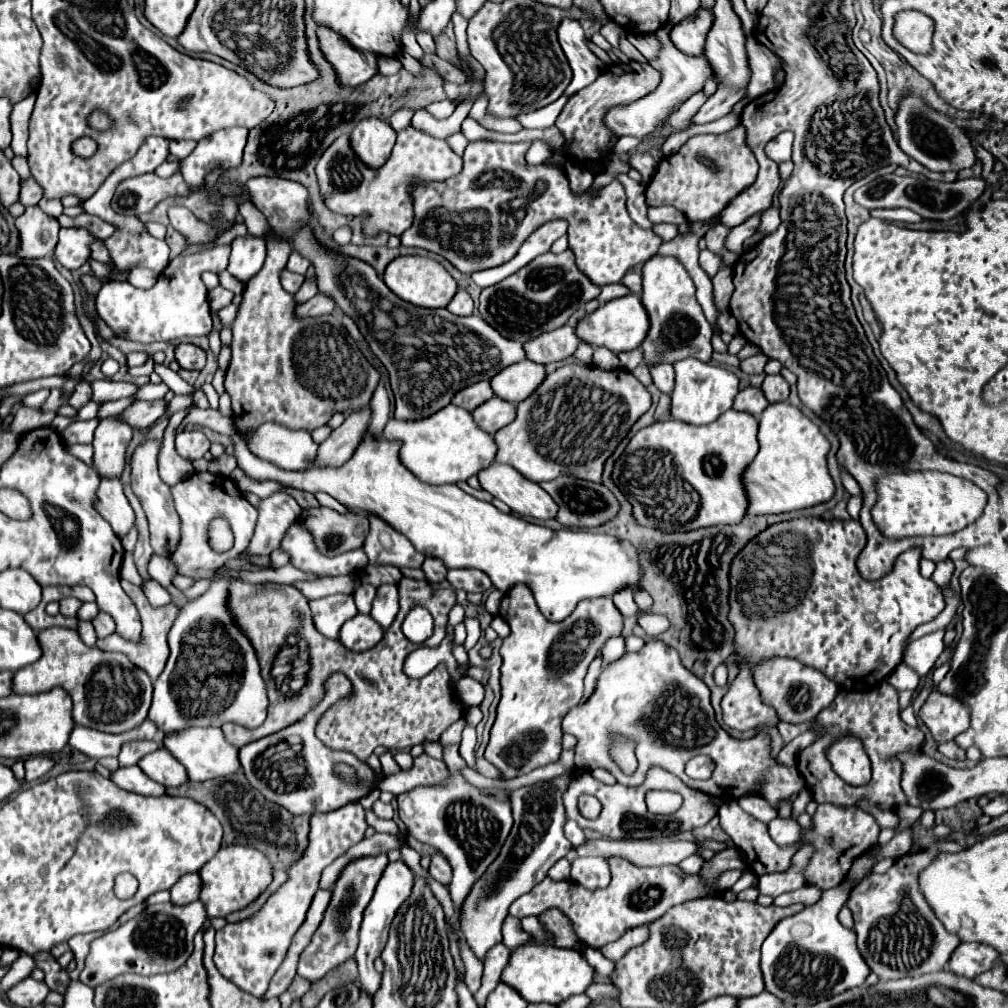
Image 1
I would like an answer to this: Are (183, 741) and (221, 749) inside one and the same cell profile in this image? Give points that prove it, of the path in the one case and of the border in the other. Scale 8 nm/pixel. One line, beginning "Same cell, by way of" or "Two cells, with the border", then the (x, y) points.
Same cell, by way of (202, 746)

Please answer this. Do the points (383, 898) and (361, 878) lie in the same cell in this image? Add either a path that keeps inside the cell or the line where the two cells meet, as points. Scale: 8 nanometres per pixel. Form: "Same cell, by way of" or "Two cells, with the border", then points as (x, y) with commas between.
Two cells, with the border (354, 957), (358, 948), (359, 932), (365, 908), (369, 905), (377, 884), (383, 872), (386, 871), (389, 862)

